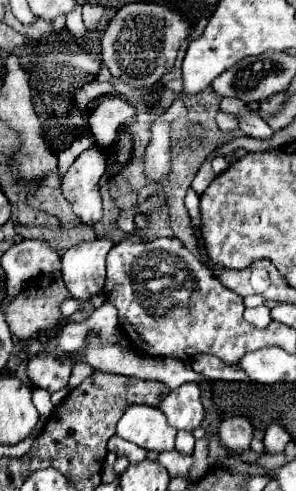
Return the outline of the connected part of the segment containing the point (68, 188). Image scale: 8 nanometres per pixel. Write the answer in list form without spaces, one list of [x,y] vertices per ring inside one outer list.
[[[93,145],[73,161],[63,177],[63,197],[69,201],[85,227],[95,227],[103,217],[103,201],[99,193],[99,179],[103,173],[105,153],[101,147]]]

